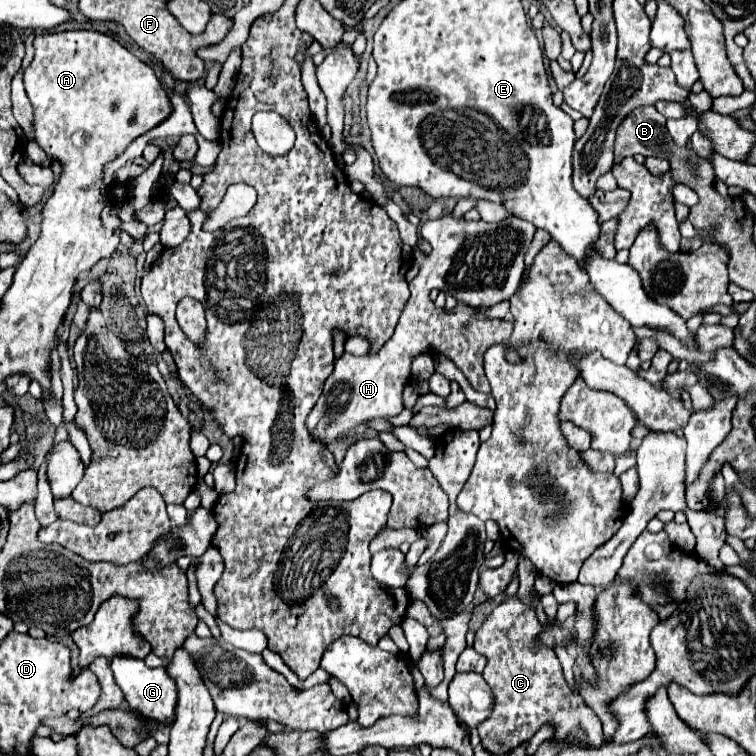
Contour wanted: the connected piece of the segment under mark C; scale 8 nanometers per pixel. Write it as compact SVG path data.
M514 594L494 608L494 612L476 632L474 650L488 658L482 678L488 682L494 694L492 712L484 722L478 724L478 734L482 746L492 754L510 752L520 742L530 740L546 722L556 726L556 740L586 740L596 748L602 744L600 718L586 706L582 696L568 688L554 650L538 646L540 630L542 624L538 622L534 606L522 602Z

